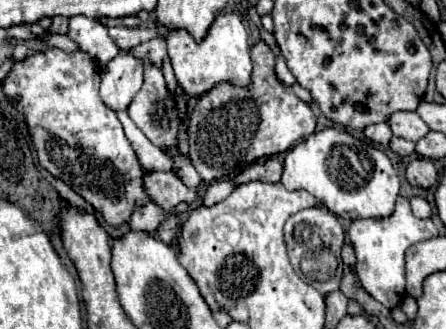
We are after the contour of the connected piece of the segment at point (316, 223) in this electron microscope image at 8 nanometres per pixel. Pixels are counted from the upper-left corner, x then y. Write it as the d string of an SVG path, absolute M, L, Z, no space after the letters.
M322 205L294 213L284 225L284 237L288 245L290 263L296 269L296 273L300 271L302 255L314 247L330 247L340 261L344 229L338 223L338 217Z

